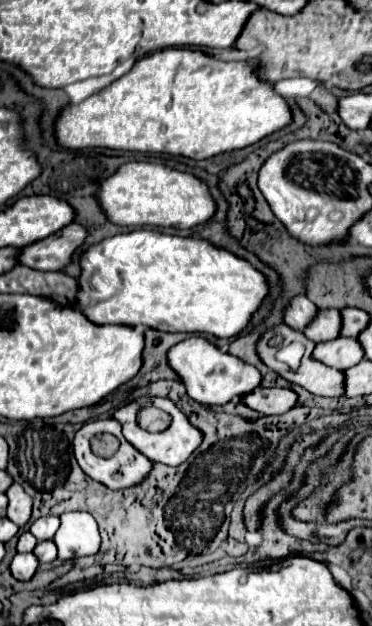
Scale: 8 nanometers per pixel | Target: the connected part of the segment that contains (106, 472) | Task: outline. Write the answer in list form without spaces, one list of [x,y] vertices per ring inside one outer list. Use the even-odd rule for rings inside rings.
[[[106,418],[106,420],[94,420],[94,422],[88,422],[84,424],[78,432],[76,432],[76,438],[74,438],[74,456],[80,464],[80,468],[96,482],[102,482],[106,484],[110,490],[122,490],[122,488],[132,488],[134,484],[140,484],[142,480],[146,480],[146,476],[150,476],[152,468],[154,468],[154,462],[150,462],[150,458],[142,456],[142,452],[138,452],[134,446],[130,446],[126,442],[126,438],[122,436],[122,428],[120,424],[114,420],[114,418]],[[98,432],[110,432],[114,434],[118,440],[120,440],[120,450],[112,456],[112,458],[100,458],[92,452],[90,448],[90,440],[98,434]]]

